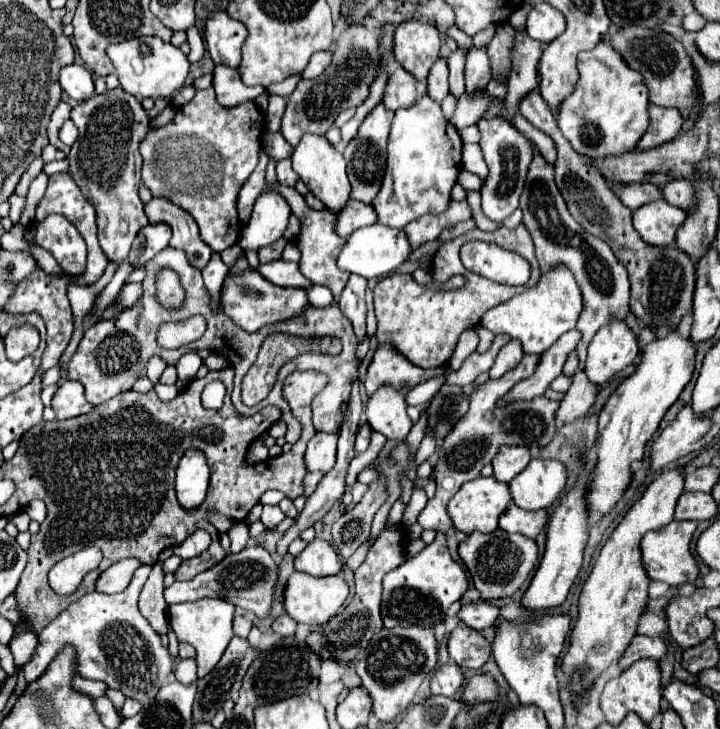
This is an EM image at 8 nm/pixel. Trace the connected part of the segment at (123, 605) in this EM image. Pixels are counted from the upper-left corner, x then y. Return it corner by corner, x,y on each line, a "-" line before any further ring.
143,565
135,572
129,588
117,594
91,592
83,598
71,602
57,620
53,620
43,632
39,648
33,660
23,668
25,680
39,680
53,658
61,652
63,646
75,648
75,672
83,678
101,680
109,688
123,692
127,698
135,698
139,702
151,700
159,688
167,682
167,676
173,672
175,662
171,660
167,648
161,644
161,638
149,626
149,622
141,616
137,608
139,592
151,572
152,565

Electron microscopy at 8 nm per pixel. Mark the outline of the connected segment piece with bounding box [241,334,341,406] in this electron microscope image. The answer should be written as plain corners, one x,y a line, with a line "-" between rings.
275,334
275,336
268,336
263,342
259,356
255,360
255,364
251,366
251,370
247,372
245,380
243,380
243,402
247,406
255,406
259,404
263,398
267,398
267,394
273,390
273,384
277,380
279,370
283,365
291,359
303,354
303,352
323,352
323,354
339,354
341,352
341,340
339,338
331,338
331,336
323,336
323,338
301,338
301,336
294,336
288,334

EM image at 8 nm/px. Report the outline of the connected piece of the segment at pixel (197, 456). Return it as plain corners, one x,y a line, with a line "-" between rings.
189,448
177,466
177,498
183,508
193,510
205,500
211,468
199,448

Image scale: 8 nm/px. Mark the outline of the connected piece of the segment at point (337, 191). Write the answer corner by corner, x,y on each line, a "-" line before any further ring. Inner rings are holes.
305,134
301,138
301,144
295,148
293,156
293,170
299,174
299,178
307,184
309,192
319,198
327,210
331,210
333,214
339,214
347,200
349,200
349,194
351,194
351,184
349,184
349,178
347,178
347,172
345,172
345,160
343,160
343,154
339,154
329,142
325,136
317,136
317,134

